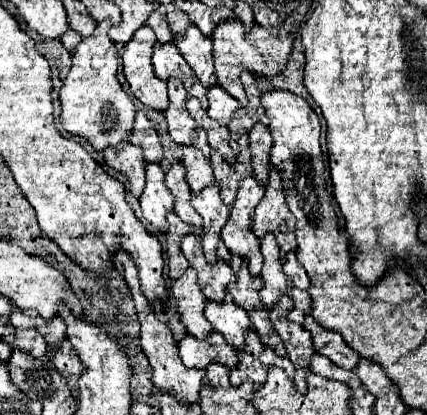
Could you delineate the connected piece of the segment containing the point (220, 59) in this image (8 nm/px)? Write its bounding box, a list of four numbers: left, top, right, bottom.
[212,18,294,106]

